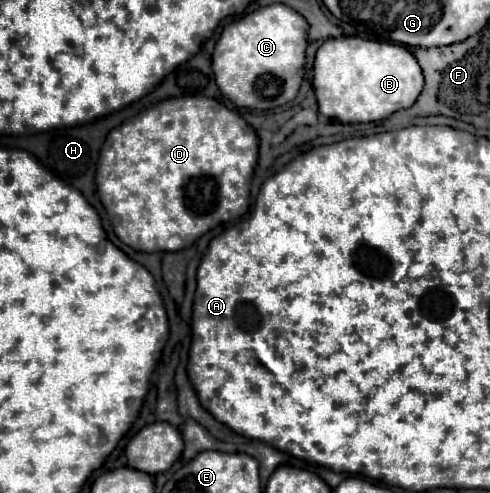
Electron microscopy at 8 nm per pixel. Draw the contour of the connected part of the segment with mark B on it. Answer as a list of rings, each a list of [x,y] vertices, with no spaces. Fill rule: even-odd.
[[[338,37],[318,47],[312,85],[322,115],[340,123],[370,123],[386,119],[400,109],[408,109],[418,99],[424,77],[416,57],[402,45],[360,37]]]

